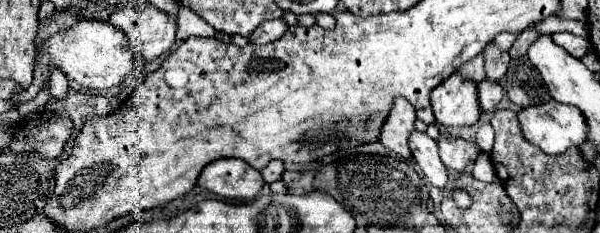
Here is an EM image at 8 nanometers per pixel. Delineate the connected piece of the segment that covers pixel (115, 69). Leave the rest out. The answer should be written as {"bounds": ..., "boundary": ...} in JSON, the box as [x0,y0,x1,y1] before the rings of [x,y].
{"bounds":[20,21,136,103],"boundary":[[[76,21],[70,29],[56,33],[42,45],[42,51],[36,55],[36,71],[30,89],[22,95],[20,103],[36,97],[42,81],[48,81],[50,65],[58,65],[68,77],[90,89],[110,89],[120,85],[136,69],[136,53],[128,43],[128,35],[108,21]]]}

